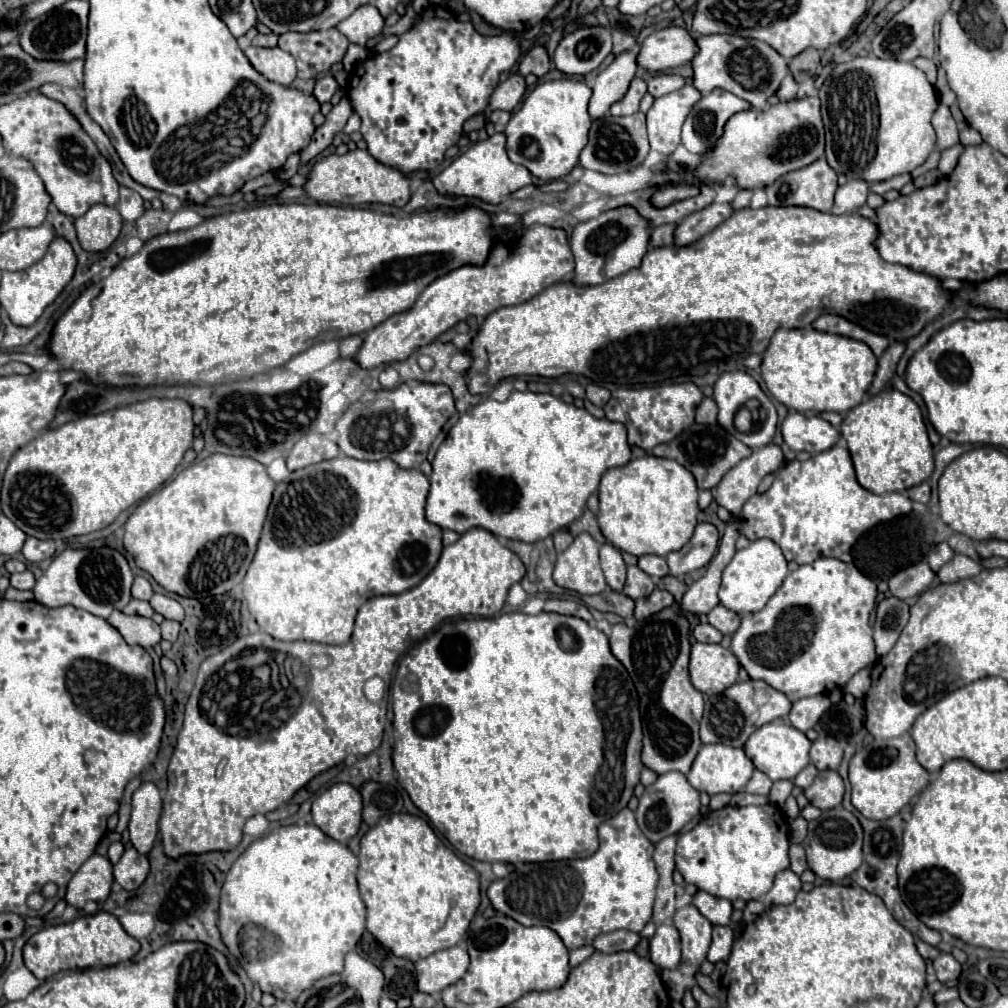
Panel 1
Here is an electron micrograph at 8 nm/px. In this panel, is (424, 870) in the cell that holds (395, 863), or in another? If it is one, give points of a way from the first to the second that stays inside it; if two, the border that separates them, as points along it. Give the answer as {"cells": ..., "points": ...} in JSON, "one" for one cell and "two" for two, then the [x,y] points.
{"cells":"one","points":[[409,865]]}

